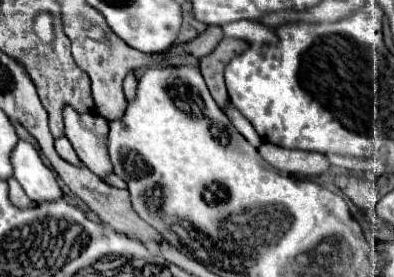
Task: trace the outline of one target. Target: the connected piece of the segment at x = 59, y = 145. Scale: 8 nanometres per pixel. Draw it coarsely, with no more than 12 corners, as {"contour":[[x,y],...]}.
{"contour":[[66,137],[56,139],[58,155],[72,163],[82,165]]}

